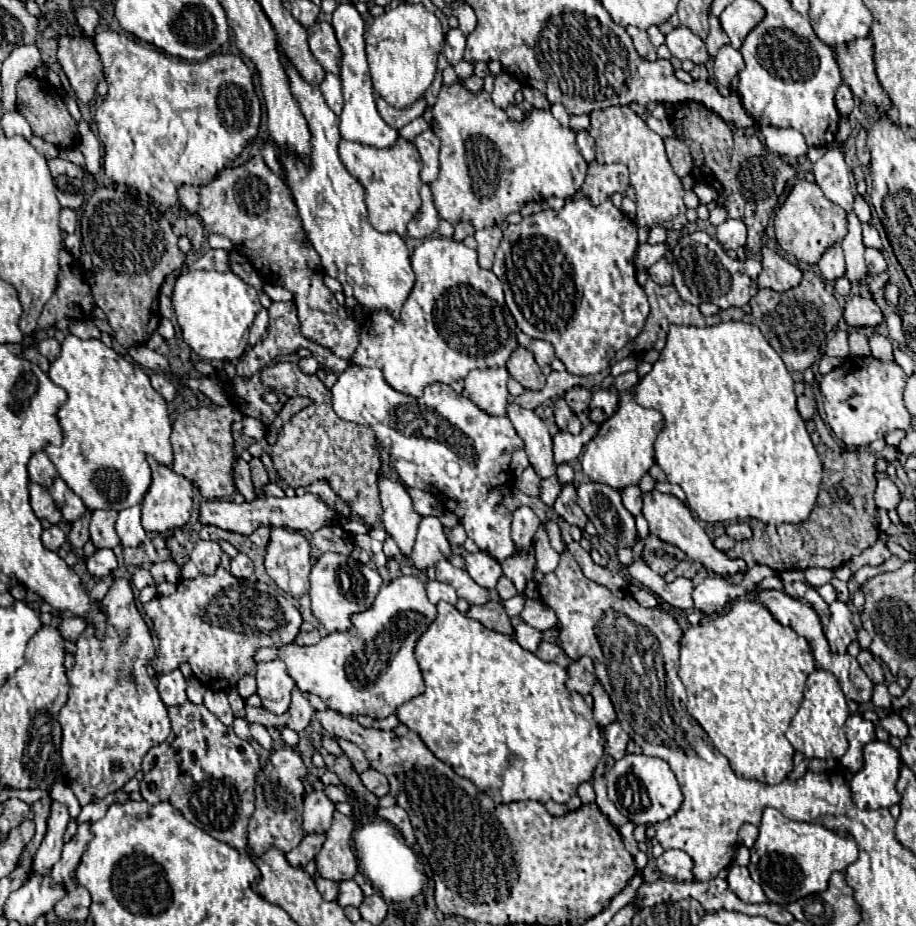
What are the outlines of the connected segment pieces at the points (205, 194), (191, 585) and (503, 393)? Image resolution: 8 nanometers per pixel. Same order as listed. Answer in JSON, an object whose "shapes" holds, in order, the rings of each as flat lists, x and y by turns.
{"shapes":[[[254,157,242,167,222,169,216,179,204,187,180,185,178,201,190,213,202,217,208,233,216,231,228,237,234,249,252,263,266,283,282,285,294,295,300,331,306,339,330,349,336,357,352,357,358,347,360,325,344,315,344,307,338,305,334,293,322,283,324,269,302,229,292,193,284,179,268,169,262,157]],[[218,567,214,575,198,575,196,579,182,579,174,595,158,595,144,605,148,619,152,619,154,633,158,637,156,673,168,673,178,669,180,663,190,663,194,675,212,691,226,691,238,683,244,675,254,675,254,653,258,647,282,647,294,641,300,633,302,617,298,609,278,589,248,579,236,579,224,567]],[[506,367,496,369,474,369,464,379,468,397,490,415,506,415,508,405,508,371]]]}

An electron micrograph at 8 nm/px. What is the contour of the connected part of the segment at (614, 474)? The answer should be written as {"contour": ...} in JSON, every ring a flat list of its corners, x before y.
{"contour":[[620,393,618,409,608,417,598,435,586,445,582,453,582,471,596,483,606,483,614,489,624,489,628,485,638,485,640,477,648,473,654,463,654,439,662,429,662,415,656,409,640,407,634,399,634,393]]}

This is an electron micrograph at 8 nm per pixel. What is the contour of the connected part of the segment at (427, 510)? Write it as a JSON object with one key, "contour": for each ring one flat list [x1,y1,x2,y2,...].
{"contour":[[412,487,408,489,408,495,412,495,412,503,414,503,418,515,422,515,422,517,426,517,426,515,434,515,434,517,442,515,444,505,434,495,424,493,420,489,412,489]]}

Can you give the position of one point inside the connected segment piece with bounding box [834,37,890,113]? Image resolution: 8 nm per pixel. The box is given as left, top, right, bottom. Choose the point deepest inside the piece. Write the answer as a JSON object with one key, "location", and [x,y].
{"location":[855,61]}

